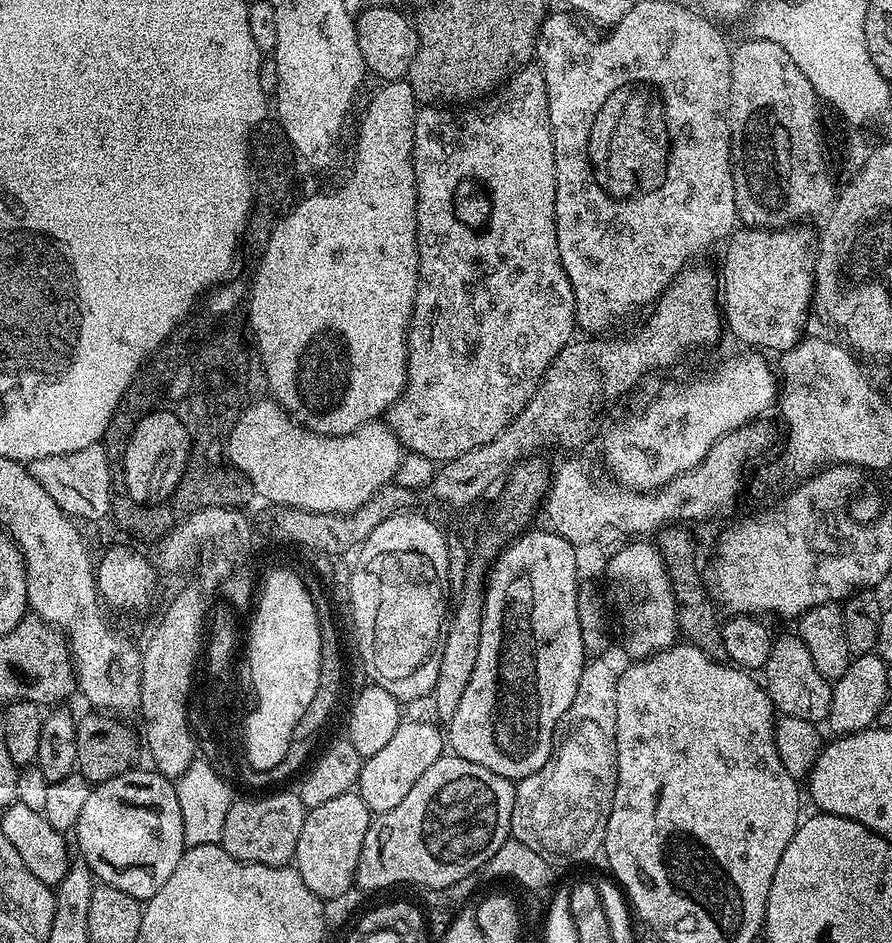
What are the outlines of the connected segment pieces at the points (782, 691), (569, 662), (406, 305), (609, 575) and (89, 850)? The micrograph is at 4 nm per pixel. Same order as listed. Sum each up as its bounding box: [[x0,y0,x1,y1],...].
[[762,634,832,725],[446,531,586,782],[251,79,420,436],[604,538,678,661],[74,767,186,902]]

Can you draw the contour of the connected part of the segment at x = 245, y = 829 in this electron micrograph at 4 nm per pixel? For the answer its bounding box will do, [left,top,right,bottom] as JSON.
[219,790,306,868]

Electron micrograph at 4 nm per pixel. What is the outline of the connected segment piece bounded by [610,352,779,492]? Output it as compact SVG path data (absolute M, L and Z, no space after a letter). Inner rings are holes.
M758 352L749 353L750 354L744 354L742 356L734 356L724 361L714 372L690 380L676 387L675 390L662 391L659 394L658 399L645 406L642 414L630 417L626 422L626 426L618 429L610 438L610 474L613 476L613 479L616 480L621 487L628 487L635 492L650 492L654 489L661 488L673 481L674 478L696 468L699 462L702 462L702 460L706 458L706 454L710 452L711 446L714 446L718 438L724 437L726 433L733 432L734 429L741 428L743 425L763 417L766 414L764 412L768 411L771 407L773 409L779 397L779 381L777 373L775 372L773 365L771 368L765 358L762 357L765 355Z

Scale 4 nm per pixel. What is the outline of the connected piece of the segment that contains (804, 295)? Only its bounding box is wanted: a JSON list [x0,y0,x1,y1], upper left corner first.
[718,226,818,354]

